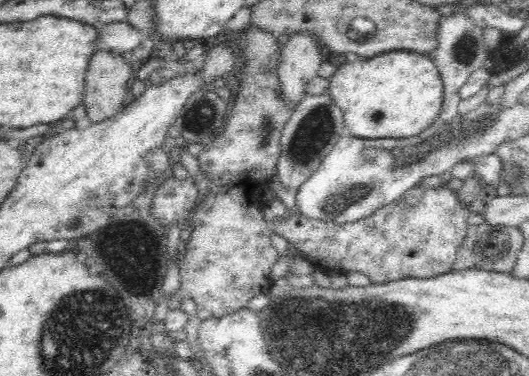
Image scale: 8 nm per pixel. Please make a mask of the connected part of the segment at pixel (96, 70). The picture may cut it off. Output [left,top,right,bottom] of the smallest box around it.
[82,49,132,124]

